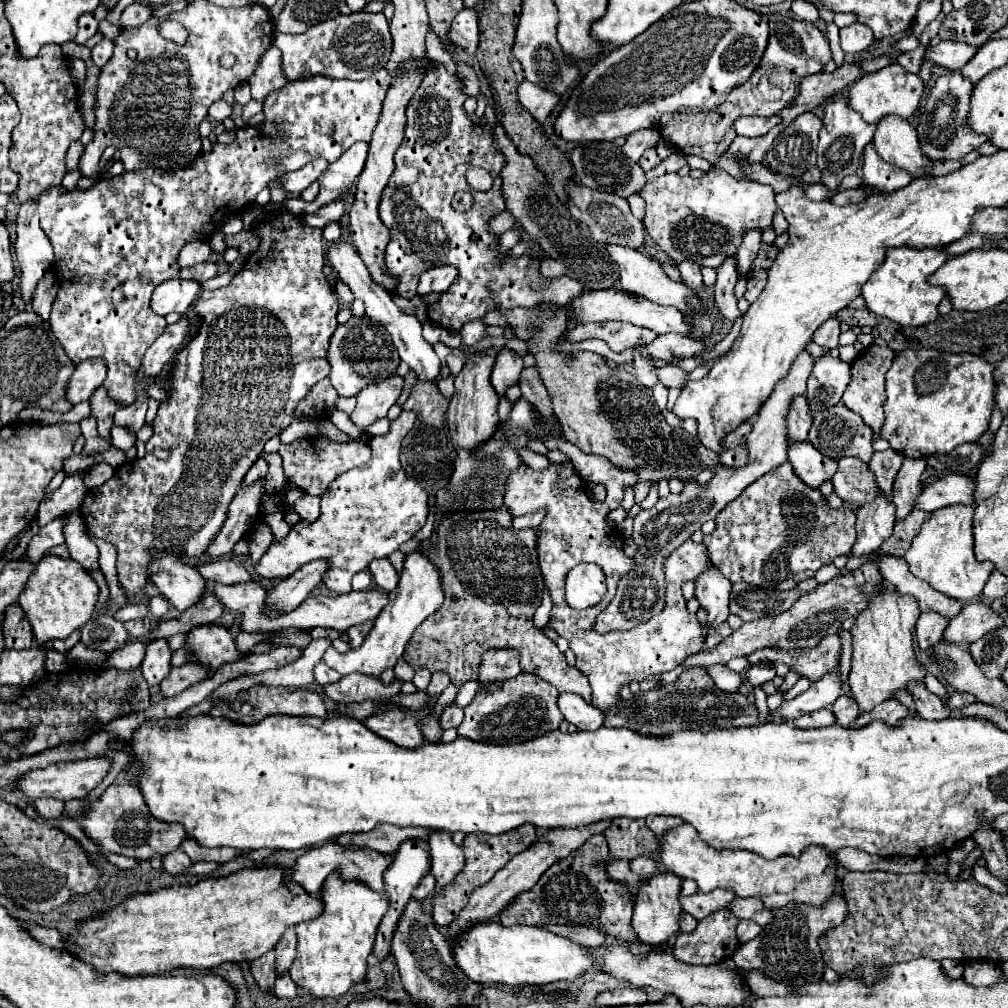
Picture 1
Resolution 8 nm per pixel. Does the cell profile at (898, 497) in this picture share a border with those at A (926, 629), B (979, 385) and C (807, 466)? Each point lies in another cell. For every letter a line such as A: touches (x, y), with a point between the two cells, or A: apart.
A: apart
B: touches (915, 457)
C: apart

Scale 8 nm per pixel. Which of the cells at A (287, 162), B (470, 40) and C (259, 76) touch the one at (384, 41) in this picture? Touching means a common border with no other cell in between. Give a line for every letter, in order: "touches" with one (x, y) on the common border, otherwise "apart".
A: touches (336, 79)
B: apart
C: touches (281, 63)

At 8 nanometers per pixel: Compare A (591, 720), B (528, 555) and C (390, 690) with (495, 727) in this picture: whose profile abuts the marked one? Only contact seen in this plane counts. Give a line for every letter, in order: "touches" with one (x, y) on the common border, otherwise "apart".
A: touches (558, 708)
B: touches (543, 679)
C: apart

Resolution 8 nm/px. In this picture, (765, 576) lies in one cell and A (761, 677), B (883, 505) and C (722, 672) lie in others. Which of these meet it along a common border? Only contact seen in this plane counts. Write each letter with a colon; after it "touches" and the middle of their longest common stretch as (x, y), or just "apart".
A: apart
B: touches (855, 532)
C: apart

